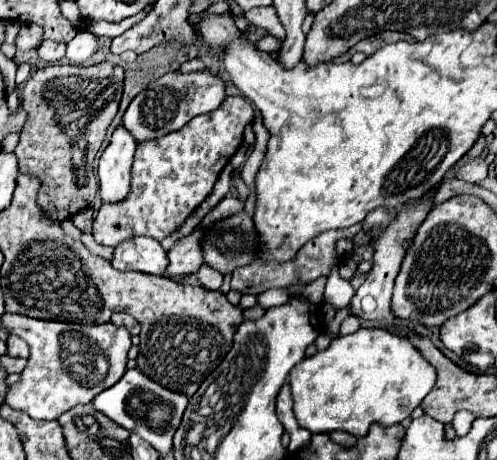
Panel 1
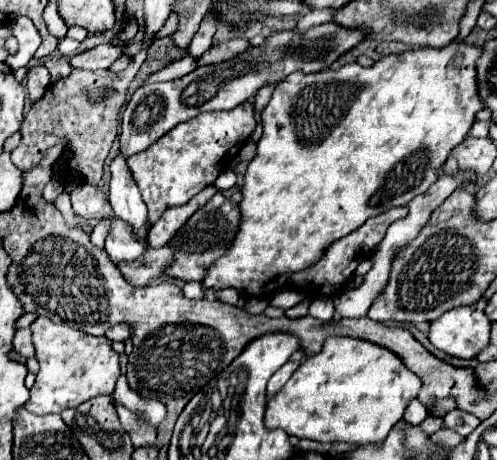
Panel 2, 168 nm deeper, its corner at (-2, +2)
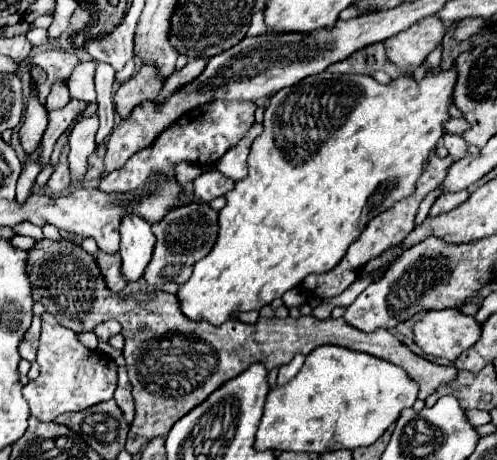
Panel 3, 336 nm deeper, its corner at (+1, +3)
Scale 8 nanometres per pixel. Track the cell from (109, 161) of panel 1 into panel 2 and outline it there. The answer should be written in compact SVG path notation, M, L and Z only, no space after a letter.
M118 155L112 161L110 171L112 171L112 181L110 181L108 199L114 209L114 215L132 227L132 233L138 241L146 241L150 231L148 213L138 193L138 187L134 185L134 179L130 177L130 171L126 171L126 159Z

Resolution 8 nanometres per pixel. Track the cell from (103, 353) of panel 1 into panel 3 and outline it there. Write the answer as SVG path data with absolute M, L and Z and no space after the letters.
M47 312L41 316L41 322L41 340L37 348L41 374L23 388L31 416L41 422L51 422L63 412L79 412L93 404L111 400L117 388L117 364L111 358L105 358L99 352L83 346L75 332L59 326L57 320Z

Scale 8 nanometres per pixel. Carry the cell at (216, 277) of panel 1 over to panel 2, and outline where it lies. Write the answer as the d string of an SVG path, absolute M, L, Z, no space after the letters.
M198 281L186 283L184 289L182 289L182 293L184 293L186 297L190 297L190 299L208 299L211 301L218 299L214 293L202 291L202 283L198 283Z

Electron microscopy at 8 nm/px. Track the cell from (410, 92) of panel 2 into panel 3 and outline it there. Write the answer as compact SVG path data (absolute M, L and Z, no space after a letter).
M455 68L449 70L429 70L421 80L415 80L413 74L401 74L399 78L391 80L387 86L377 82L373 76L363 76L363 74L331 74L331 72L321 72L315 76L303 78L299 84L283 88L281 92L273 94L269 100L269 106L265 110L265 120L263 120L263 132L255 138L249 154L249 174L247 178L235 182L235 188L225 194L227 206L219 212L219 238L215 248L195 264L195 270L191 278L179 286L177 298L181 302L181 310L187 318L191 320L207 320L215 326L223 324L235 310L259 310L261 306L269 304L273 298L281 298L283 292L291 290L297 286L307 274L319 274L331 270L341 256L345 254L347 246L351 240L357 240L361 230L367 226L367 222L373 216L379 216L387 208L391 208L395 202L403 200L415 190L415 180L419 178L419 172L423 172L423 162L435 152L437 142L445 136L445 122L451 118L449 108L453 104L451 94L455 88Z

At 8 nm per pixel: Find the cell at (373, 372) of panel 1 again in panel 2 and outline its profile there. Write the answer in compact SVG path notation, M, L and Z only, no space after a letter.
M328 337L322 351L308 357L280 393L268 401L264 425L320 443L380 443L420 389L422 379L410 373L388 349L350 337Z

